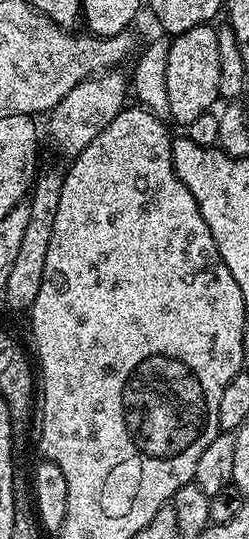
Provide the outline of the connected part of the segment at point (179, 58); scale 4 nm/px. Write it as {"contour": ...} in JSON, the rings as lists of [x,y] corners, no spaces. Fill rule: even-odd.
{"contour":[[[211,23],[199,24],[190,30],[173,35],[166,58],[166,98],[169,117],[187,126],[218,100],[218,31]]]}

